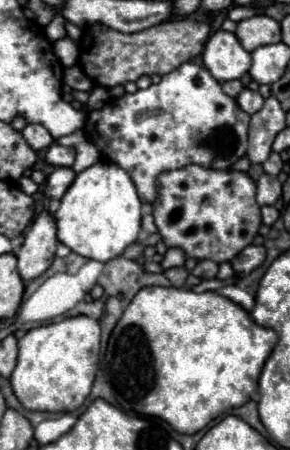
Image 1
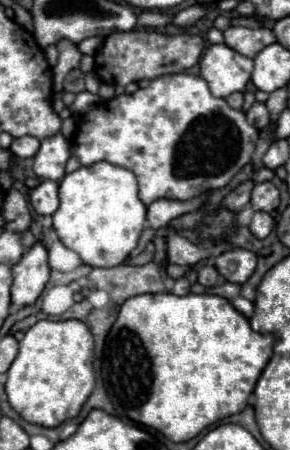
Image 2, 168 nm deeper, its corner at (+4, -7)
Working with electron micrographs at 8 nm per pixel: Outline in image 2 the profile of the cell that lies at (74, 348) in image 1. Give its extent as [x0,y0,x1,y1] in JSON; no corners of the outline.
[6,320,94,428]

